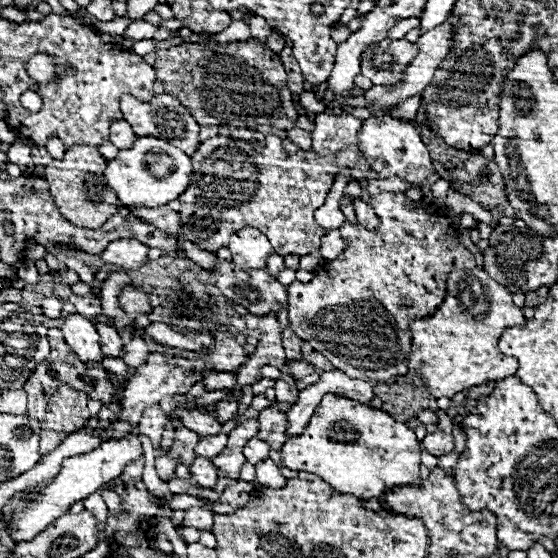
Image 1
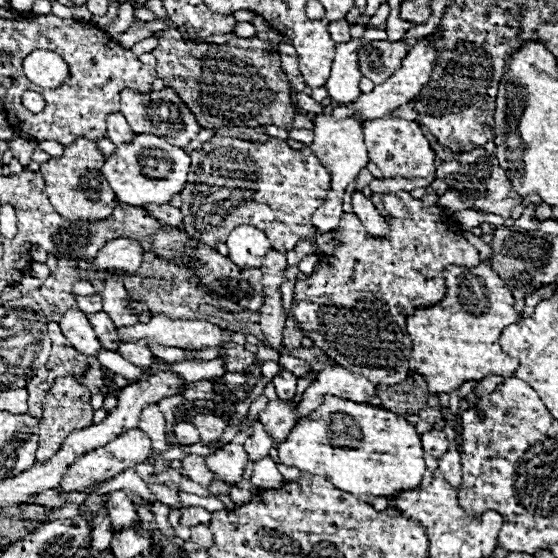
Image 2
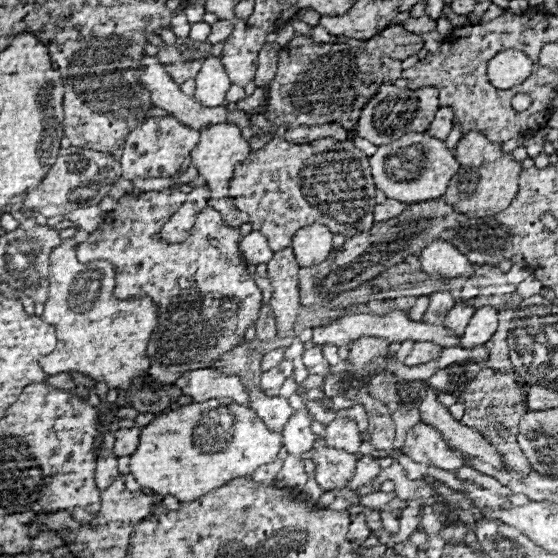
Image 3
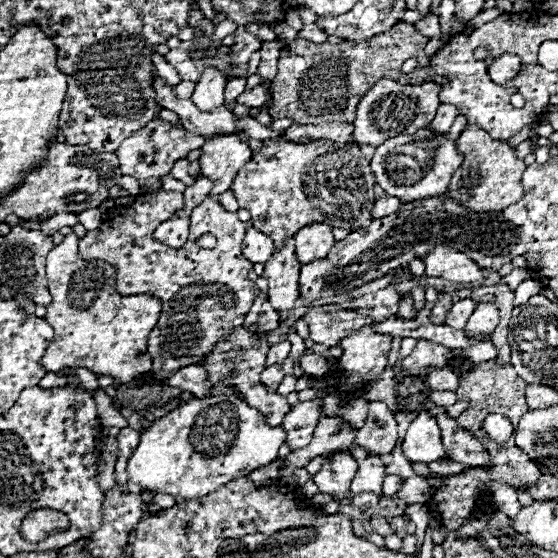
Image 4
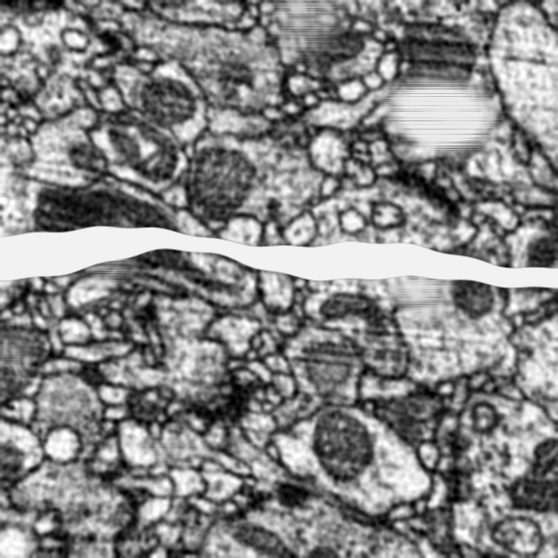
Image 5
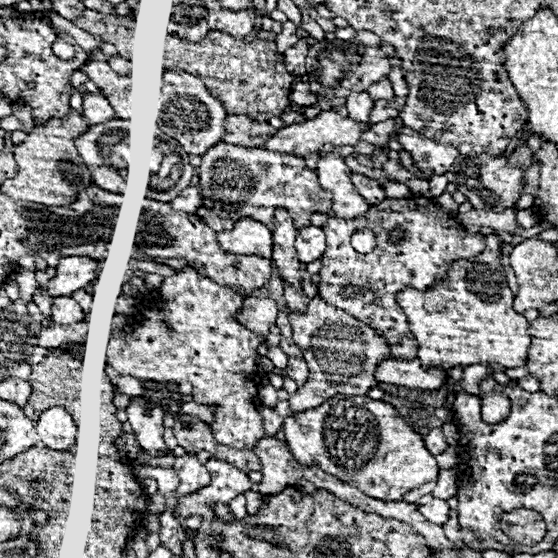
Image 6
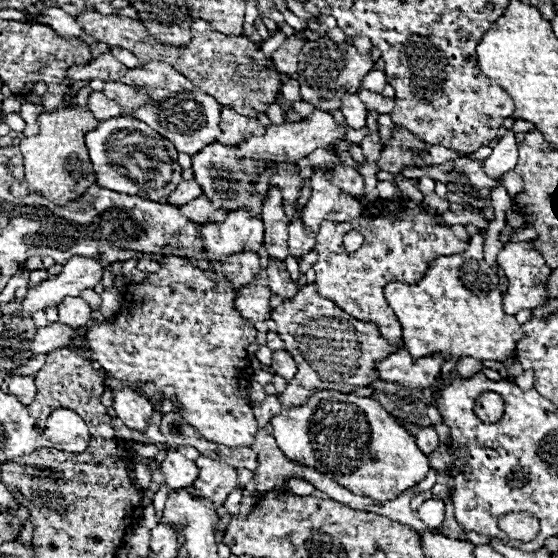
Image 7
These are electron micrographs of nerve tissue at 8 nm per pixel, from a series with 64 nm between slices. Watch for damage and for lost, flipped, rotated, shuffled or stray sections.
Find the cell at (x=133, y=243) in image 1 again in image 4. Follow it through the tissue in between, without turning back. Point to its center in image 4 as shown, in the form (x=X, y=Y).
(x=441, y=261)

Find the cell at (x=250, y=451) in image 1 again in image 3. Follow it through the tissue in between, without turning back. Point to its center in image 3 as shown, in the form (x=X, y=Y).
(x=297, y=438)

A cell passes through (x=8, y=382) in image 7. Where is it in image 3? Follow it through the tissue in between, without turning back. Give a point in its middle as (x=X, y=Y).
(x=538, y=398)

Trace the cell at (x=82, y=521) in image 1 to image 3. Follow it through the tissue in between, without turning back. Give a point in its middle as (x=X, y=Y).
(x=507, y=546)

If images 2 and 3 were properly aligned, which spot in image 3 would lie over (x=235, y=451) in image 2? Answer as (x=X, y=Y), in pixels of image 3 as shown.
(x=322, y=451)

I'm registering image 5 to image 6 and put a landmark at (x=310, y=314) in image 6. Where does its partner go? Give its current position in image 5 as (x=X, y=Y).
(x=298, y=326)

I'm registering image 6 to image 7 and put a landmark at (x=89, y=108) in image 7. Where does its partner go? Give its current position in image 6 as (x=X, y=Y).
(x=78, y=107)

